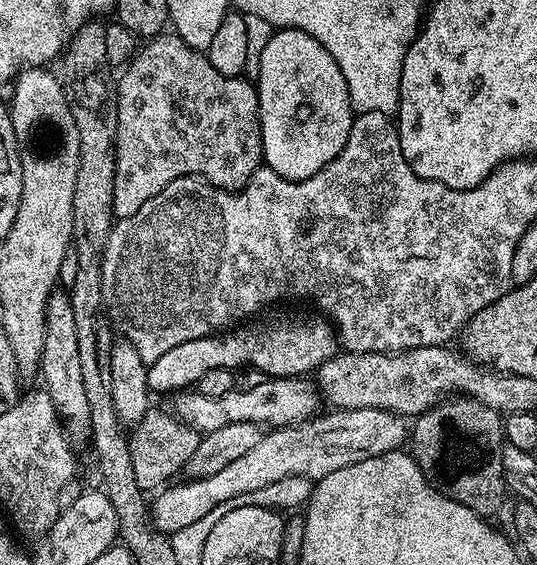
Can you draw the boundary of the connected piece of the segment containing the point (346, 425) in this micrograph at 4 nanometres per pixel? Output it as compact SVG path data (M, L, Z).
M332 409L327 413L329 415L317 413L303 423L289 427L265 430L258 445L254 445L254 449L249 449L244 456L230 461L226 469L218 469L218 473L213 475L189 478L189 483L177 482L167 486L155 496L156 500L151 500L153 523L170 537L178 529L186 529L186 525L206 517L206 513L220 511L231 504L234 497L266 489L266 485L274 485L274 481L282 481L286 477L306 477L313 481L321 479L326 477L326 473L335 473L337 469L346 469L346 465L366 461L366 457L382 457L382 453L401 450L410 435L409 424L393 411Z

